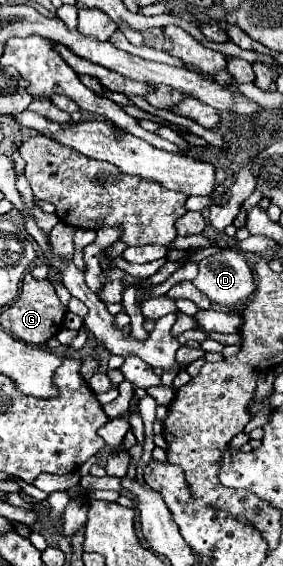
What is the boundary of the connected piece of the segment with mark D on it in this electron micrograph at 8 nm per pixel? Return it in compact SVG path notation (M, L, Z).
M226 249L226 251L214 253L214 255L198 261L198 269L200 271L198 271L198 275L196 275L196 279L192 283L216 305L224 305L228 309L240 307L250 299L250 295L256 289L252 271L250 271L250 267L246 263L246 257L238 249Z

